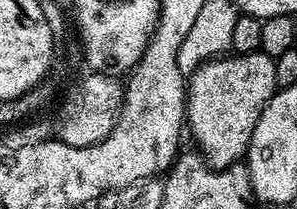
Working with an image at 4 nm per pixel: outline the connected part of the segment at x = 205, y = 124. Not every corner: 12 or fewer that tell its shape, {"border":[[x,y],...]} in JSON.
{"border":[[260,52],[210,58],[187,82],[187,130],[215,170],[249,153],[277,93]]}

